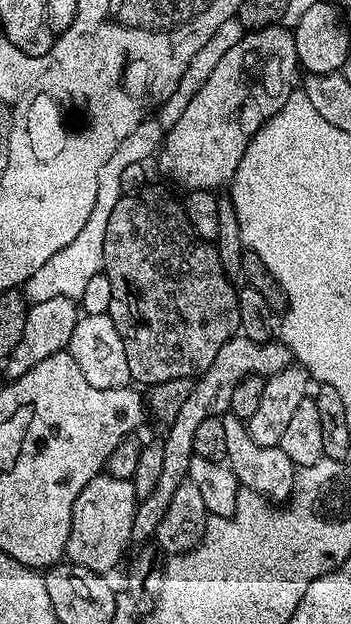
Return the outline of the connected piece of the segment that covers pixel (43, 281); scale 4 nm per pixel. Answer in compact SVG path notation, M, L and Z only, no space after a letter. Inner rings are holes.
M233 19L222 23L222 27L218 27L218 31L214 31L214 35L210 35L208 42L202 46L202 51L198 51L198 55L194 55L194 59L190 59L190 67L186 67L186 75L182 75L182 83L178 83L174 95L170 95L170 99L166 99L166 103L155 110L156 121L152 121L153 119L144 120L133 133L126 135L122 147L118 147L118 151L114 151L114 155L110 155L110 163L106 163L106 167L102 167L102 175L98 175L98 195L94 199L94 211L90 211L90 219L86 219L86 227L82 227L82 231L78 231L74 243L62 247L62 251L58 251L58 255L54 255L46 263L42 263L42 267L38 267L38 271L34 271L34 275L30 275L30 279L24 282L22 292L32 305L46 303L46 299L58 299L59 297L79 299L82 291L86 291L86 287L90 284L90 279L94 279L94 275L102 272L106 222L110 220L110 211L114 211L114 203L118 203L118 199L122 195L120 192L122 171L126 171L126 167L130 167L130 163L147 162L148 156L151 153L153 156L159 150L160 146L164 144L166 127L178 123L178 115L182 115L182 111L186 111L186 103L190 103L190 99L194 99L194 95L198 95L198 87L202 87L202 83L206 83L206 79L210 79L210 74L214 72L214 67L218 67L222 55L226 55L226 51L230 51L230 47L234 47L234 43L242 40L244 34L245 30L239 20Z

